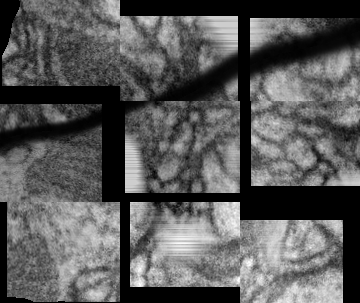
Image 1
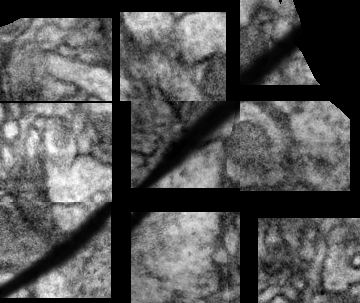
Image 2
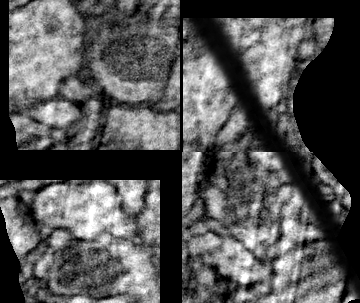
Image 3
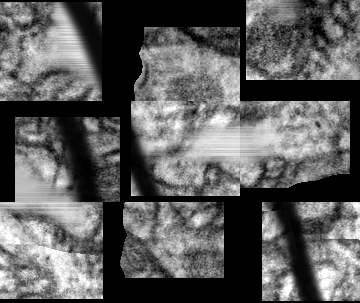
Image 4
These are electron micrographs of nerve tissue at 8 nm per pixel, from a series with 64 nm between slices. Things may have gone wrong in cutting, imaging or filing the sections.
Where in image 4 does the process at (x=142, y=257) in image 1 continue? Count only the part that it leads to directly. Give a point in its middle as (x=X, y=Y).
(x=248, y=170)

